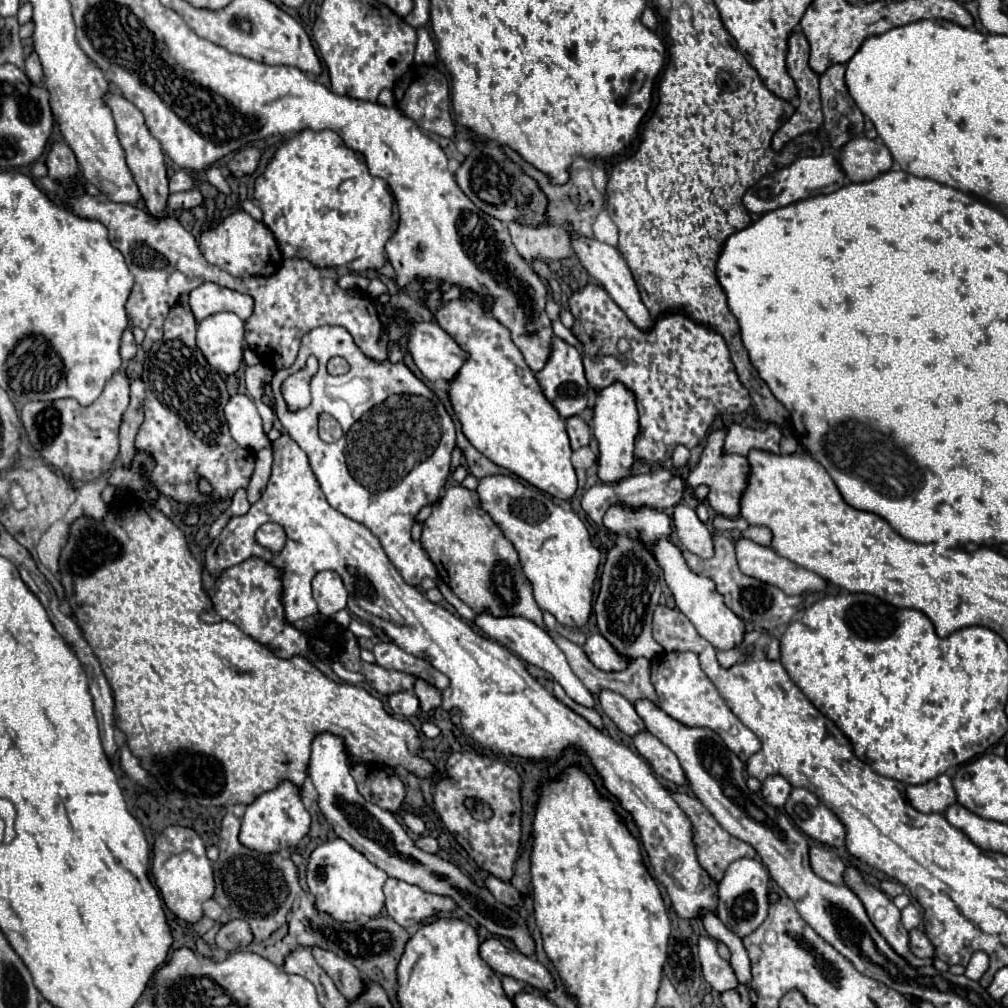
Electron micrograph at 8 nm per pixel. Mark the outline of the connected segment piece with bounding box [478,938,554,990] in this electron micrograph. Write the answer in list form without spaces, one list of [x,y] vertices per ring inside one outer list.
[[[488,938],[478,948],[480,958],[498,974],[522,980],[538,990],[552,990],[554,982],[548,970],[534,958],[508,950],[498,938]]]

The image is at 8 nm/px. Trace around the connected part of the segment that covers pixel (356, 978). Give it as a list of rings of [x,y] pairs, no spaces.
[[[312,946],[310,952],[318,962],[318,966],[322,966],[324,972],[332,978],[332,982],[342,992],[342,996],[346,996],[346,1000],[356,1000],[358,994],[362,994],[364,982],[360,972],[354,968],[354,964],[320,946]]]

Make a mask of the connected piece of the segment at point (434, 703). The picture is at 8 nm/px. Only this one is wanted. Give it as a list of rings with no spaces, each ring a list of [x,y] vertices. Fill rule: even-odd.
[[[416,680],[414,692],[420,700],[420,710],[422,712],[430,712],[430,710],[434,710],[442,704],[442,692],[438,688],[434,688],[432,684],[424,682],[424,680]]]

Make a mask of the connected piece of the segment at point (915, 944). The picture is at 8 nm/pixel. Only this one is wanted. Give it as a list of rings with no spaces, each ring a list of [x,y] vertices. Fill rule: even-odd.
[[[912,930],[910,932],[910,950],[918,956],[918,958],[934,958],[934,946],[932,942],[926,938],[926,934],[922,930]]]

